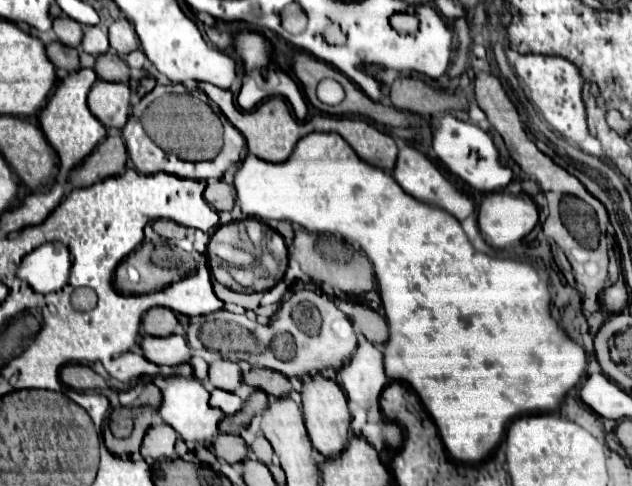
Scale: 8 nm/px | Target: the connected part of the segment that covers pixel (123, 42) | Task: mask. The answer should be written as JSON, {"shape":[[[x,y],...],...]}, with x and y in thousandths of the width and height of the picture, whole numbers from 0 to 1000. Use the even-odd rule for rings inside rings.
{"shape":[[[187,35],[180,43],[180,64],[177,64],[174,97],[187,113],[203,113],[206,105],[215,105],[218,93],[222,93],[222,84],[215,80],[215,64],[212,64],[209,47],[203,47],[199,35]]]}

